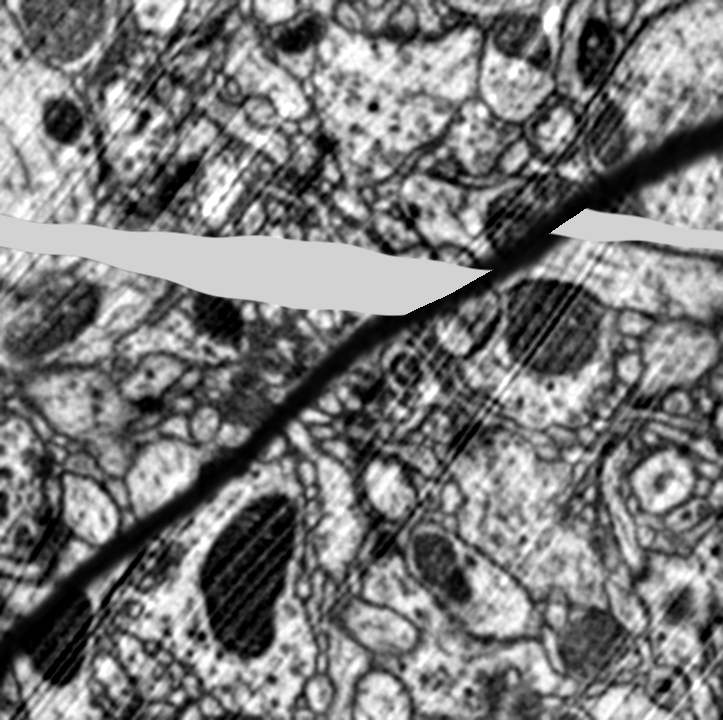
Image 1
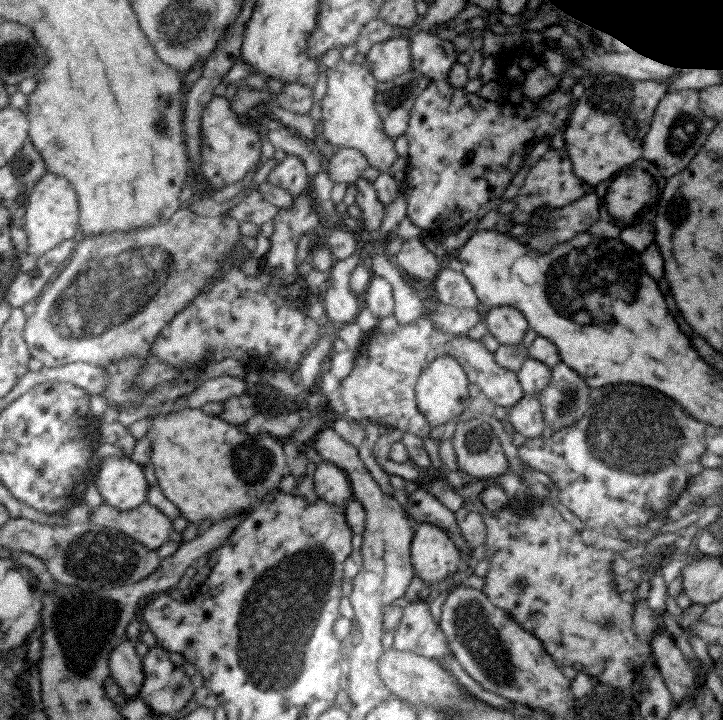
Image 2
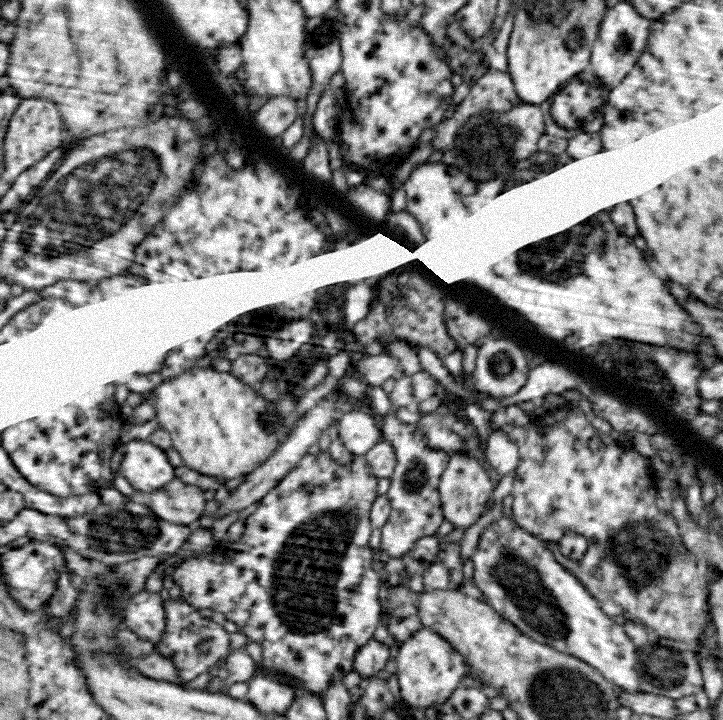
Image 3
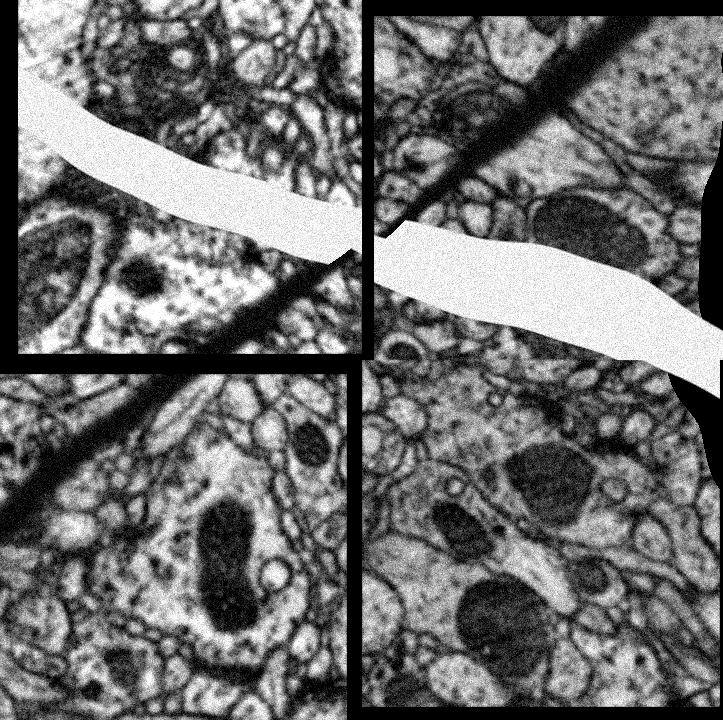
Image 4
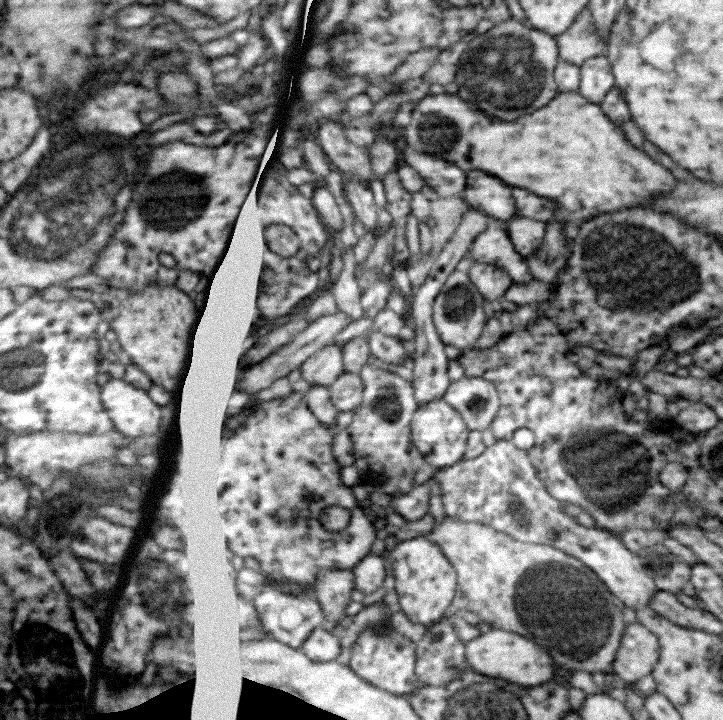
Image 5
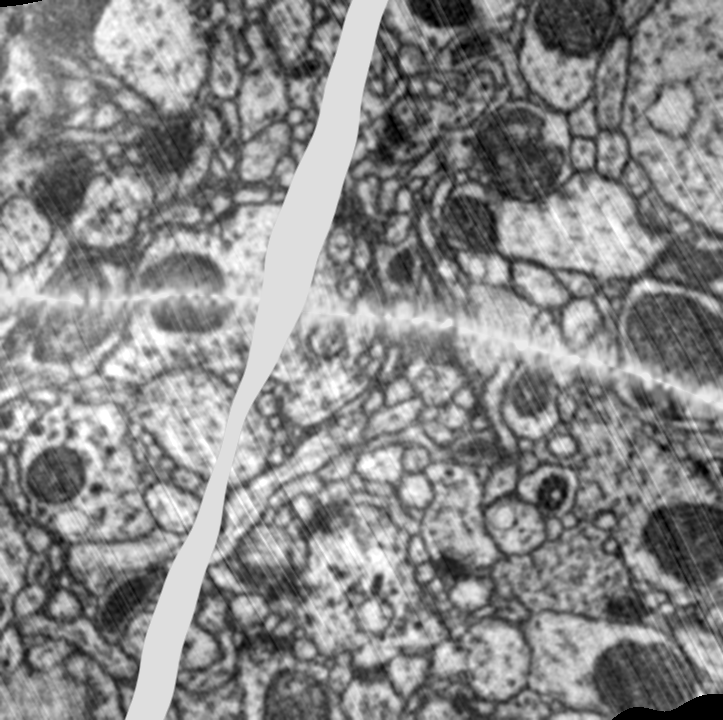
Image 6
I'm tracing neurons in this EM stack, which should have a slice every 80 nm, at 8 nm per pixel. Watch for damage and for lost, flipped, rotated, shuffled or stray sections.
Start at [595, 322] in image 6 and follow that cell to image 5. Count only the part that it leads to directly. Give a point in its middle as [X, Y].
[525, 234]

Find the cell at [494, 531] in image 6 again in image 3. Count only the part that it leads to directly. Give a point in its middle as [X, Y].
[464, 488]

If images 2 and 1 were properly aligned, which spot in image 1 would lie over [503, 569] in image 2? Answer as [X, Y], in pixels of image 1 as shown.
[465, 503]

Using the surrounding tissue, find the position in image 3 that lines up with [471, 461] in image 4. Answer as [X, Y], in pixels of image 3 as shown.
[558, 526]

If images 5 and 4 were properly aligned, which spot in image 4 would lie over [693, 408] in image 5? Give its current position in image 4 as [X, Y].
[631, 421]

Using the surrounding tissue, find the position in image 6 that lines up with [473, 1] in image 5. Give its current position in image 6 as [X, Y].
[481, 82]

